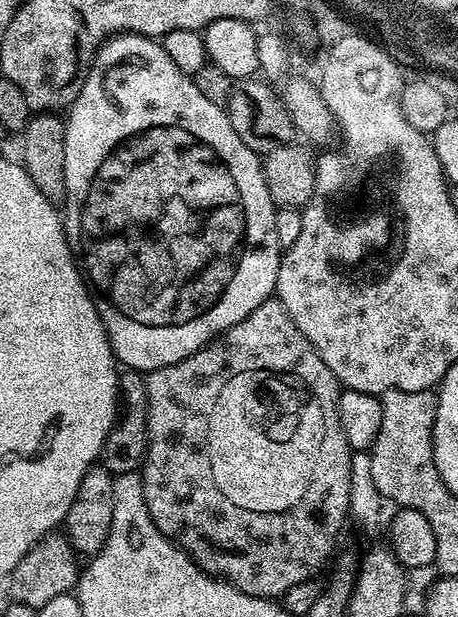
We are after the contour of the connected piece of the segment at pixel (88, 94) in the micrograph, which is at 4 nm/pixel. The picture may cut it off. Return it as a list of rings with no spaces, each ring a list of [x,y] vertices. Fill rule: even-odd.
[[[115,34],[109,37],[106,43],[98,49],[97,54],[95,54],[94,63],[89,65],[84,86],[73,104],[70,105],[65,121],[64,186],[66,187],[66,203],[64,205],[64,227],[66,229],[66,240],[70,243],[70,249],[74,252],[75,261],[86,281],[87,288],[90,289],[90,295],[94,297],[94,305],[104,322],[110,345],[114,351],[114,359],[119,365],[126,364],[122,366],[143,374],[155,372],[157,368],[163,368],[164,366],[172,366],[176,362],[188,358],[193,352],[203,348],[205,344],[209,344],[215,336],[220,336],[232,326],[236,326],[236,322],[248,318],[248,314],[252,314],[252,310],[256,310],[256,306],[260,306],[264,301],[271,299],[275,295],[274,287],[278,277],[278,261],[280,259],[280,249],[278,239],[276,238],[276,218],[274,217],[276,207],[272,198],[269,197],[268,186],[265,185],[265,178],[262,173],[262,160],[259,153],[253,152],[251,148],[244,146],[244,142],[240,142],[240,134],[236,134],[236,130],[232,130],[232,122],[227,118],[225,111],[219,105],[208,102],[208,98],[204,98],[204,94],[200,94],[200,90],[194,85],[193,79],[187,73],[182,72],[180,66],[176,66],[176,62],[172,58],[168,58],[168,54],[157,39],[149,36],[135,36],[133,34]],[[114,79],[118,79],[122,84],[114,84]]]

